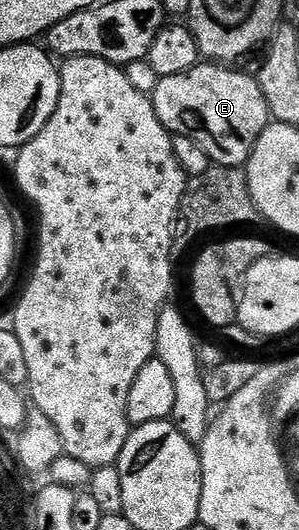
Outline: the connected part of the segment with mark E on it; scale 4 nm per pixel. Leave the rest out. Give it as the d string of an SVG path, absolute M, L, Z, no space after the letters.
M198 62L194 68L183 74L160 77L157 89L151 94L155 114L159 114L163 126L170 133L190 136L192 140L199 142L199 146L207 150L210 161L223 168L241 168L248 165L255 142L271 123L267 98L260 83L254 77L252 80L247 73L236 72L233 68L236 67L226 66L221 62Z

